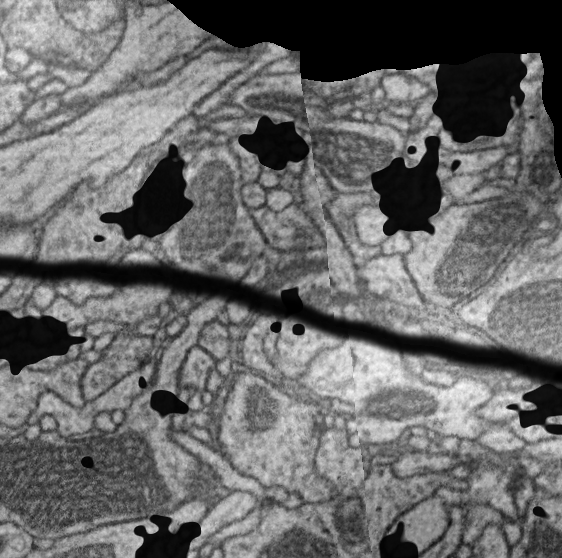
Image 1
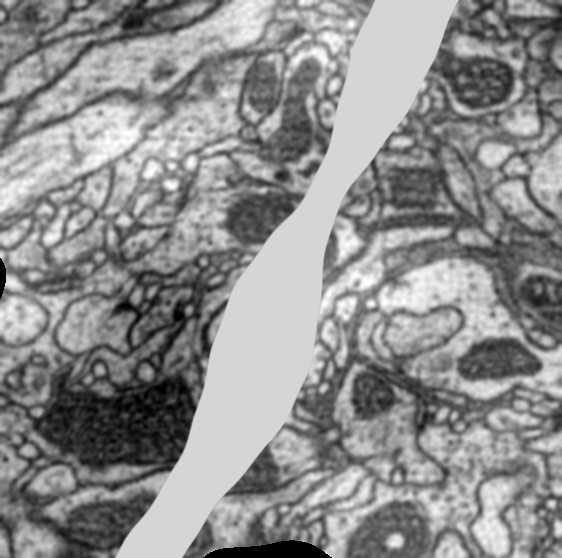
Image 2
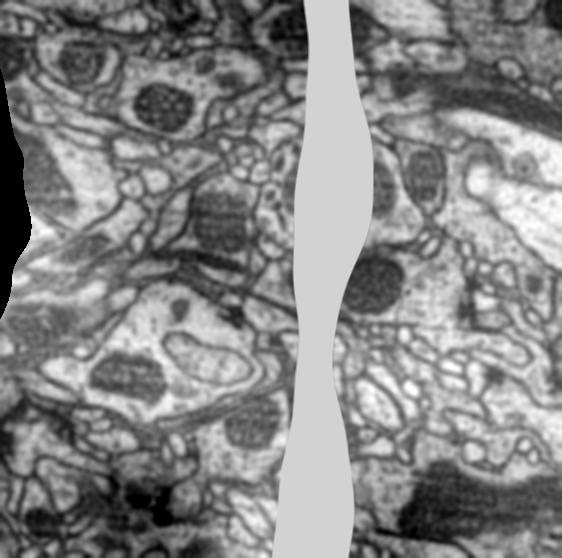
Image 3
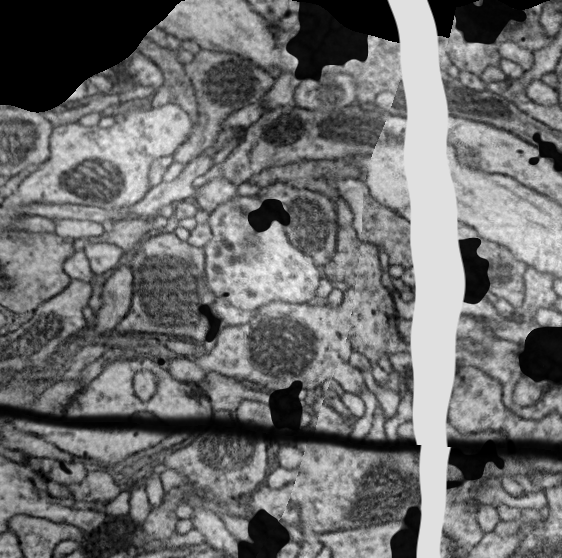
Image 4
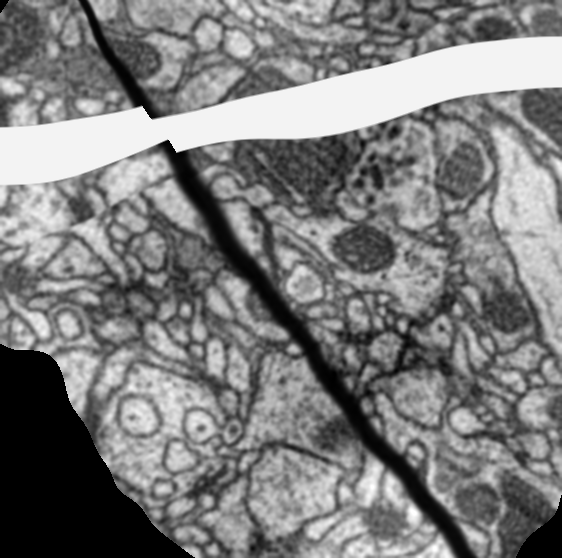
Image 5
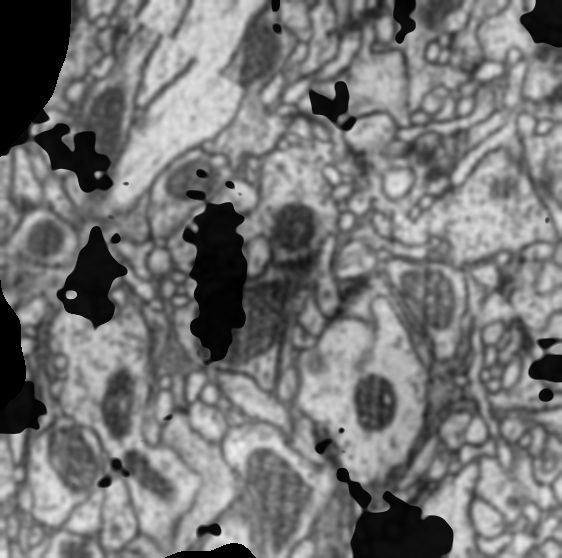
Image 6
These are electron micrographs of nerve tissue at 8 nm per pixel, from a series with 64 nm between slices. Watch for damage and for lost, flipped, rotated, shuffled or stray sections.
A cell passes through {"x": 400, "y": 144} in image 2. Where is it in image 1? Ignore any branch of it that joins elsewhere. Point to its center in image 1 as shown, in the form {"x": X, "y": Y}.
{"x": 277, "y": 199}

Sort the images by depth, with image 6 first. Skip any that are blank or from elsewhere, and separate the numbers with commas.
6, 5, 4, 3, 2, 1

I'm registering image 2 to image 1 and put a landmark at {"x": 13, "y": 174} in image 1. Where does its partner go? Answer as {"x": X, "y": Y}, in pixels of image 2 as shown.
{"x": 119, "y": 65}

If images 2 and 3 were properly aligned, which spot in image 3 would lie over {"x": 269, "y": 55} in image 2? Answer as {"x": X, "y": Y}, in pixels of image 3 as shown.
{"x": 417, "y": 144}

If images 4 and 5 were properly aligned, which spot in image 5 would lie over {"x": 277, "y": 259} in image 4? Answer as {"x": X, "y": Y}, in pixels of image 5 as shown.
{"x": 415, "y": 189}

